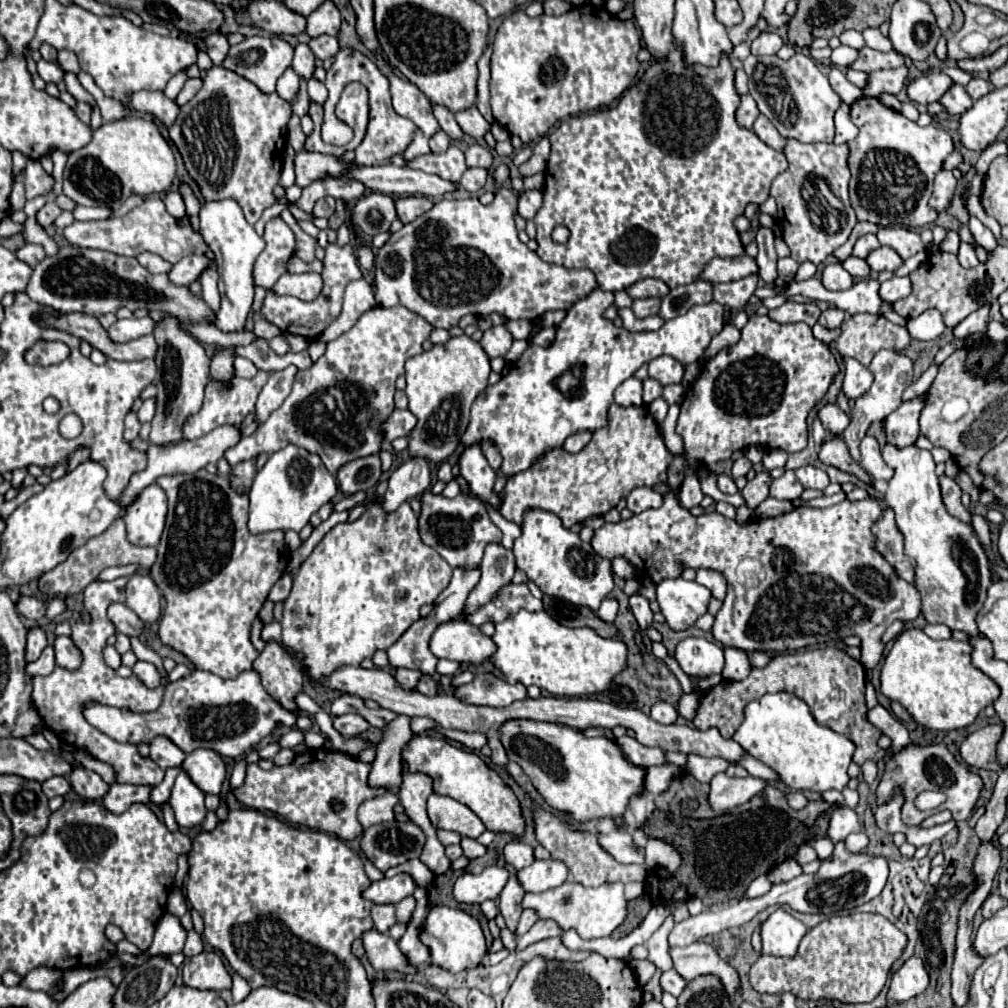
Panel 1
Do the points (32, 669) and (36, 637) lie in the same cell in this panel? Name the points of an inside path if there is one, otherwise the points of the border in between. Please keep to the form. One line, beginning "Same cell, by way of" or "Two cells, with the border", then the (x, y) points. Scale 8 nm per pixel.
Two cells, with the border (27, 662), (35, 661), (42, 654), (42, 651), (47, 647), (47, 644), (49, 642)

